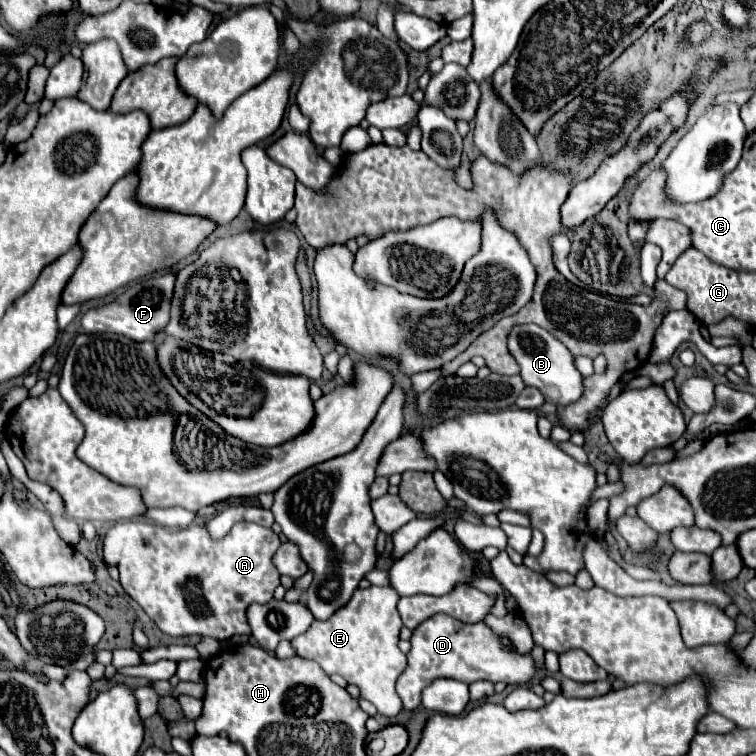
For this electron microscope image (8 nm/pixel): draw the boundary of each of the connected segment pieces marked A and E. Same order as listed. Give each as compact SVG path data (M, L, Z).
M142 518L124 520L112 526L104 536L104 562L120 570L122 588L134 598L154 624L170 636L210 636L230 640L238 634L250 634L246 608L252 602L266 604L272 600L280 574L272 562L280 546L278 534L258 524L236 524L222 540L214 540L206 524L190 524L186 528L168 528Z
M370 586L356 590L352 600L336 610L328 620L314 620L306 634L292 638L296 656L314 660L326 674L340 674L348 684L360 688L360 696L376 706L384 716L396 716L402 710L402 700L396 692L396 678L406 668L406 656L398 648L398 634L402 628L396 610L400 596L392 588Z

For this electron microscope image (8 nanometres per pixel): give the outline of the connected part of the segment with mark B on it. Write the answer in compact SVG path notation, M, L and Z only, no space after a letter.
M536 324L514 326L508 334L508 350L516 358L520 366L520 376L524 378L526 386L536 386L544 394L546 402L552 402L556 406L568 406L582 396L582 374L572 364L572 354L548 330Z

